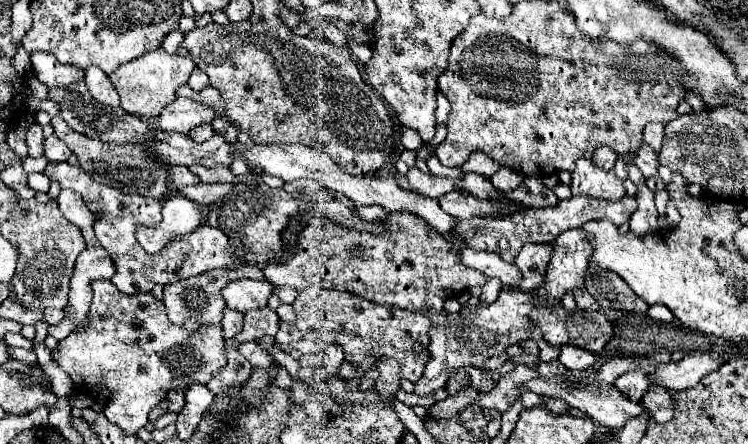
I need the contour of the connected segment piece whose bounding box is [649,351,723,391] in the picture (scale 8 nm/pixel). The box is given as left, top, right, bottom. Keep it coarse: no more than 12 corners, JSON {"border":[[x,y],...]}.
{"border":[[697,351],[679,363],[657,365],[649,387],[693,387],[723,361]]}

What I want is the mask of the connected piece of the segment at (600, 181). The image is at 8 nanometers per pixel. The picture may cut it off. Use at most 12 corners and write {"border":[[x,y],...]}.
{"border":[[577,161],[571,193],[617,201],[625,197],[615,173]]}

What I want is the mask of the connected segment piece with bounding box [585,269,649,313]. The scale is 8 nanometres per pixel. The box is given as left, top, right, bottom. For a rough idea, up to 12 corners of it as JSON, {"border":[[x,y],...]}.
{"border":[[589,269],[585,287],[605,309],[649,305],[617,273]]}

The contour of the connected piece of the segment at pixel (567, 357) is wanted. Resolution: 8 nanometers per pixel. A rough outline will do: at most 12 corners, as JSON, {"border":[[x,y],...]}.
{"border":[[573,345],[561,347],[559,361],[571,371],[595,365],[595,355]]}

